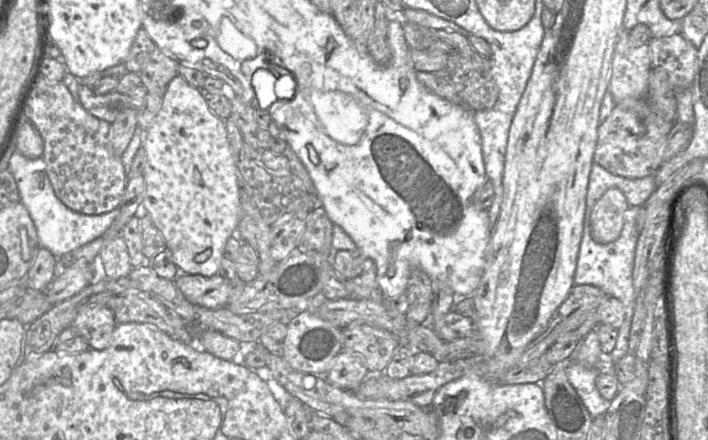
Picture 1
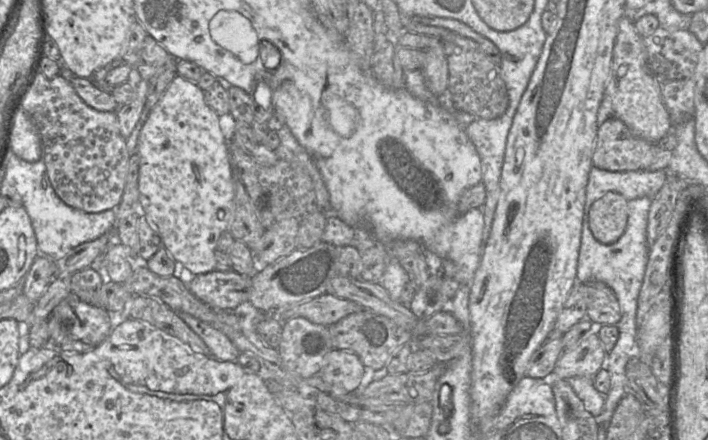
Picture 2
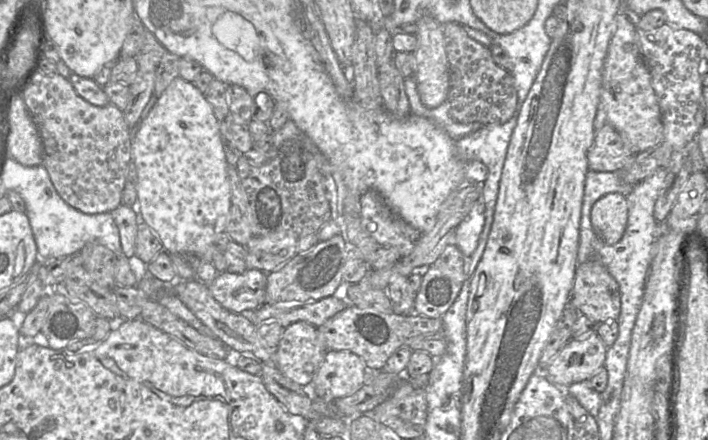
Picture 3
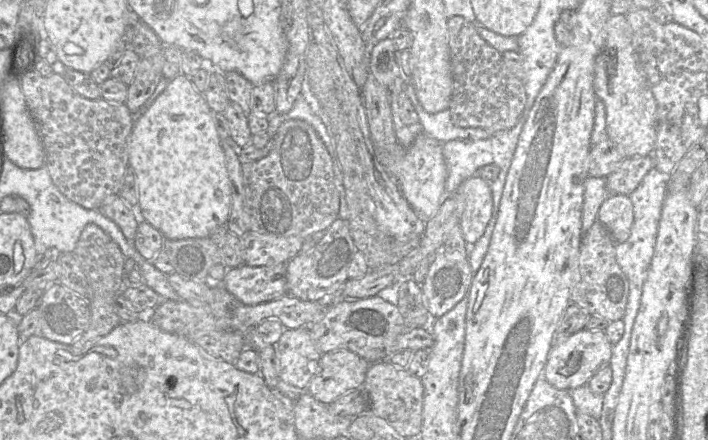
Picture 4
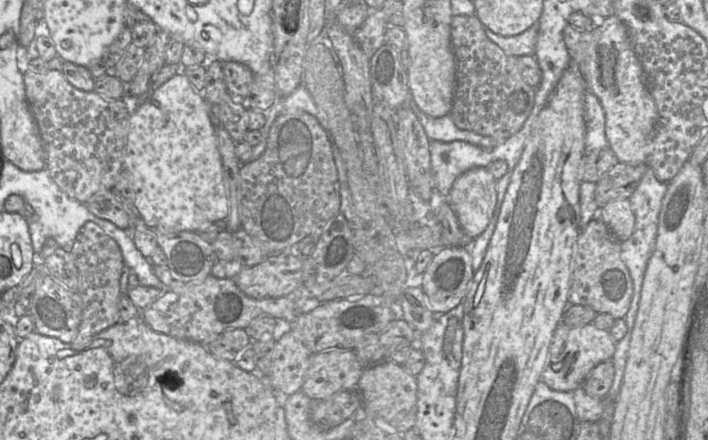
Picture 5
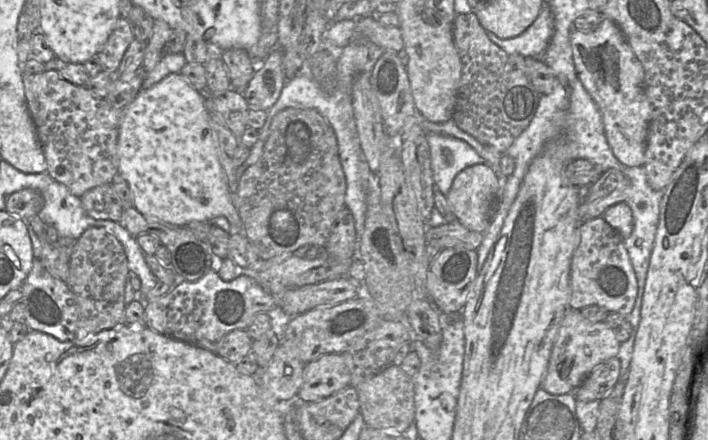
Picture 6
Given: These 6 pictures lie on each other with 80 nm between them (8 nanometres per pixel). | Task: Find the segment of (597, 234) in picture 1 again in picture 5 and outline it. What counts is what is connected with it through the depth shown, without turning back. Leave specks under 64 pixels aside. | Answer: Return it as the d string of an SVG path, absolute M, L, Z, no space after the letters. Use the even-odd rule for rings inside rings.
M616 199L599 209L597 215L620 242L630 238L634 230L635 216L629 199Z

